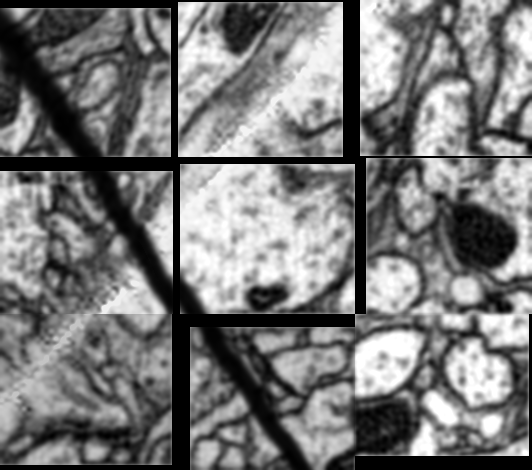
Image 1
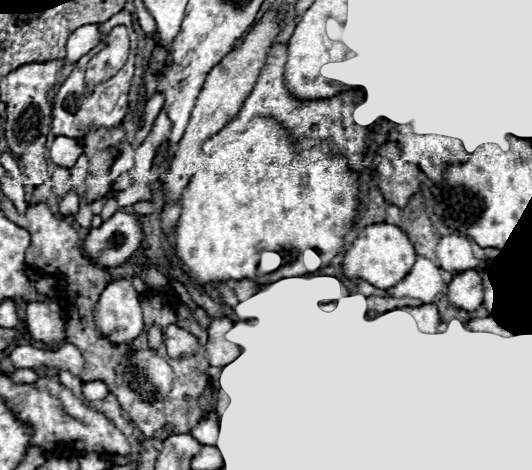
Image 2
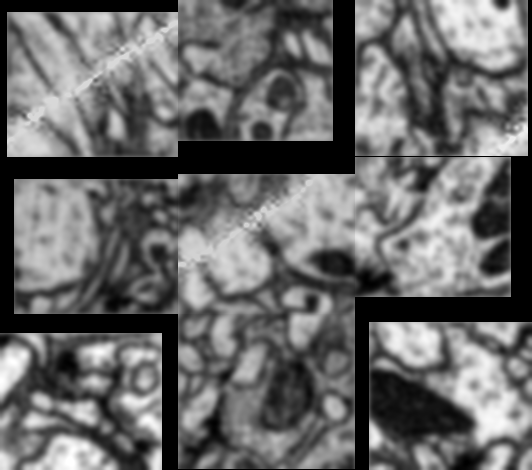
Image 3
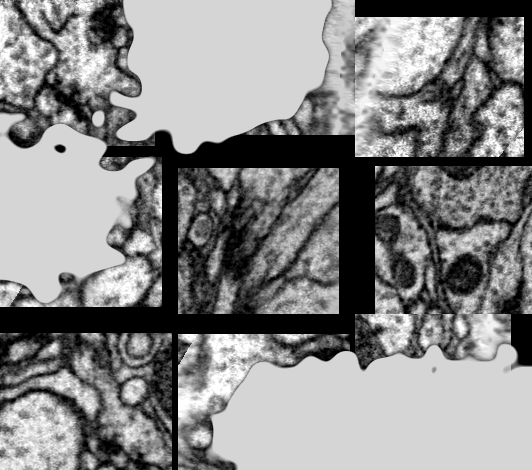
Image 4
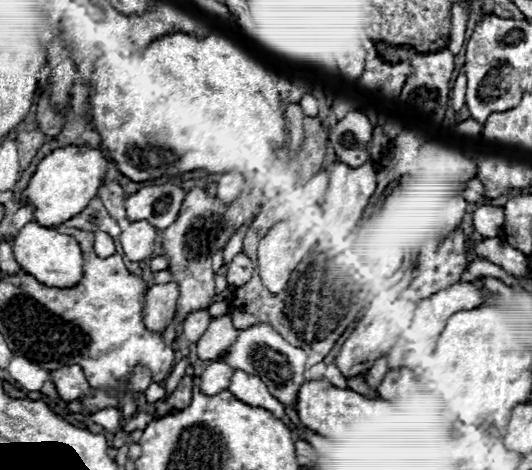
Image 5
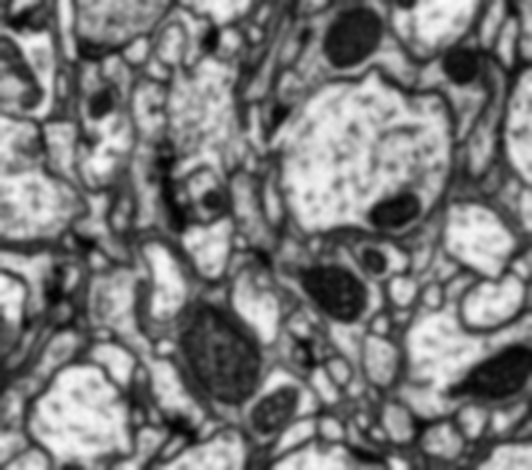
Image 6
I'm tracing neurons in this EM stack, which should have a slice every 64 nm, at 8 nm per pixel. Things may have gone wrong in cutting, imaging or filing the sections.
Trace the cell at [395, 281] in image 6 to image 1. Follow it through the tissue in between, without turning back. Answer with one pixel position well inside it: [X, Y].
[301, 368]

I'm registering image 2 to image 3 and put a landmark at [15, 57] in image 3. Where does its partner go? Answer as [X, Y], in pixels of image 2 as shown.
[283, 66]

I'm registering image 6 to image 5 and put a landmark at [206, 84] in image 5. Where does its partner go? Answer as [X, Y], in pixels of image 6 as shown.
[342, 133]

